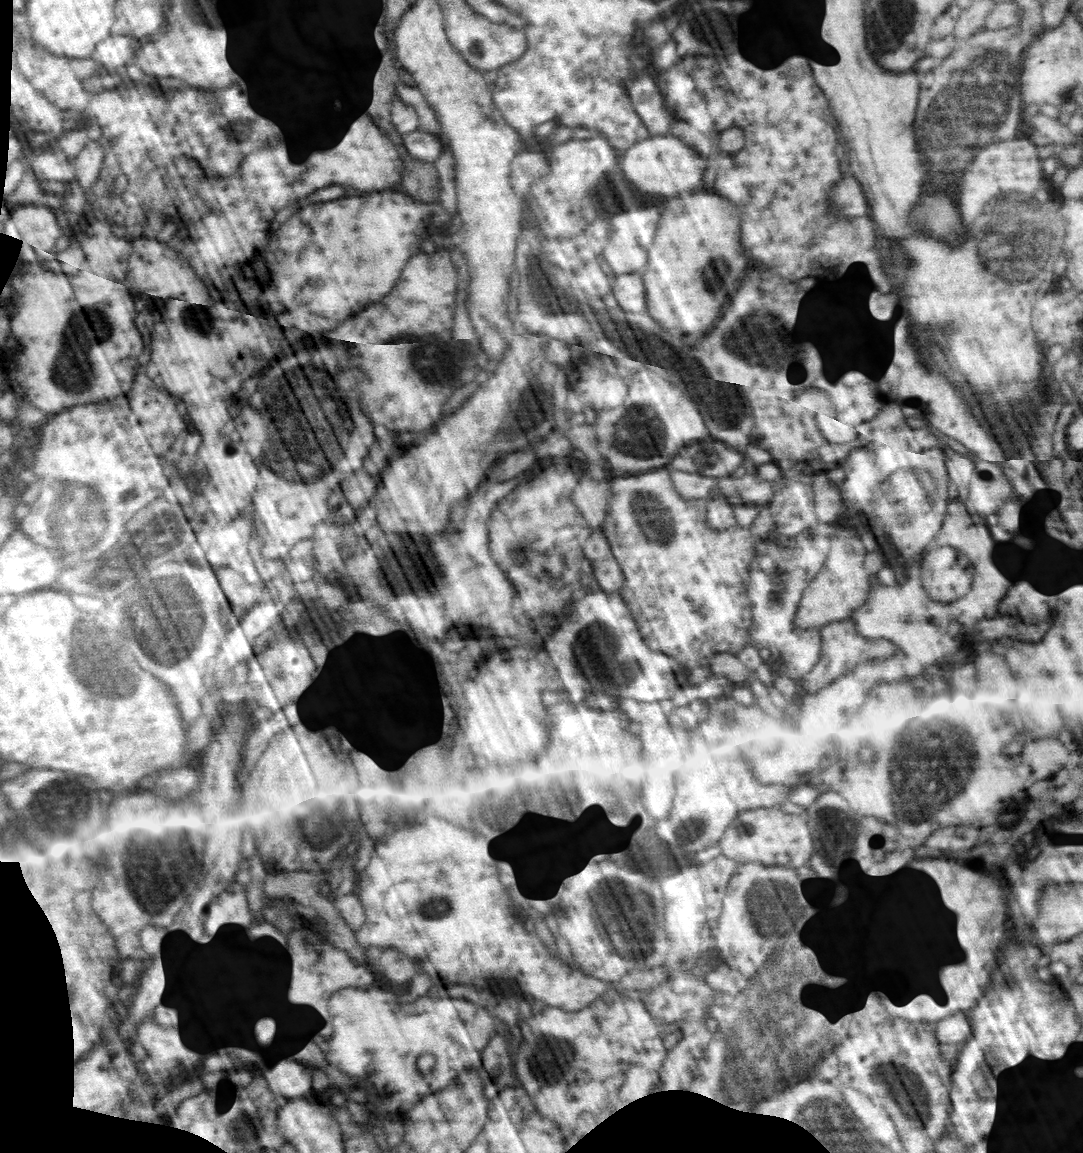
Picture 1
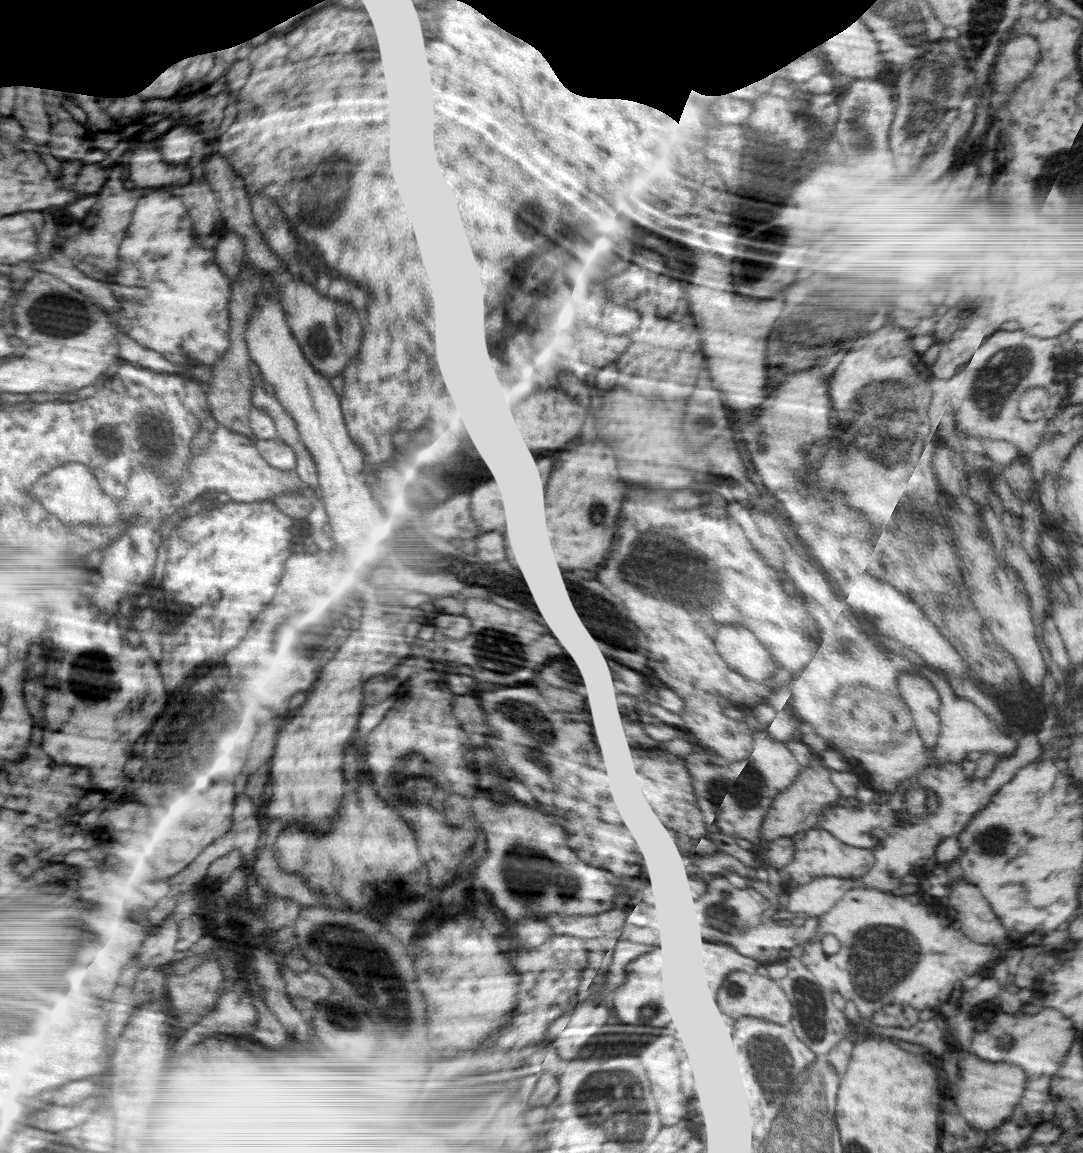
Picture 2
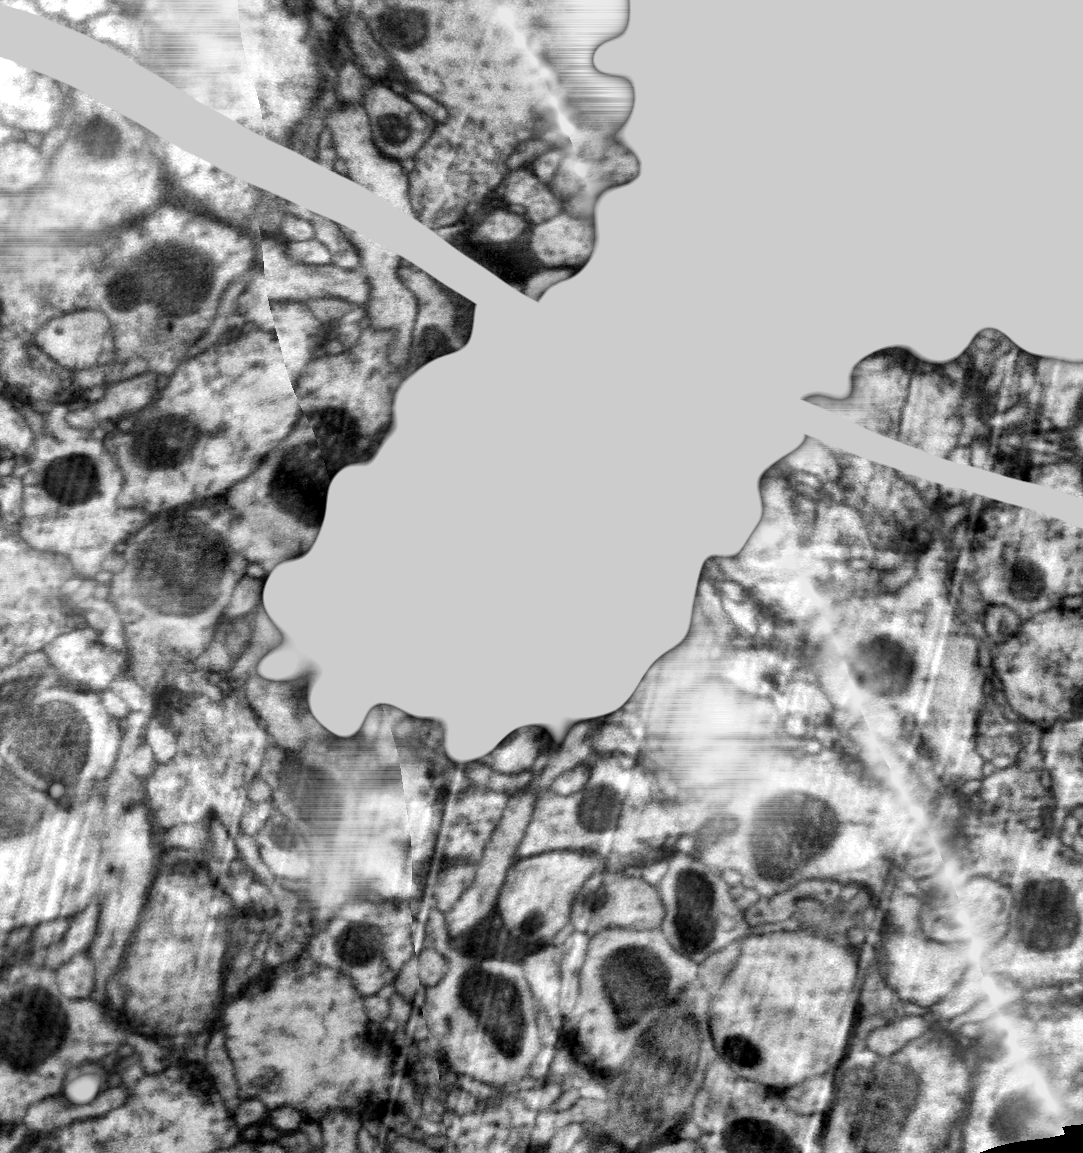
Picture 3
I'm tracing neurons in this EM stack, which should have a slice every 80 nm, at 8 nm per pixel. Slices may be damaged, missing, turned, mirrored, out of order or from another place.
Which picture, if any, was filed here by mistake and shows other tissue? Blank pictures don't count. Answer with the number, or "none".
none

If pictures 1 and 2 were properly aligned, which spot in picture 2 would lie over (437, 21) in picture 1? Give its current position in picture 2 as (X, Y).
(279, 307)

